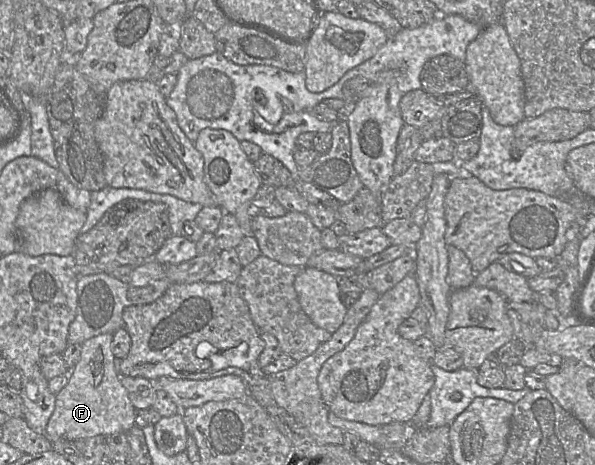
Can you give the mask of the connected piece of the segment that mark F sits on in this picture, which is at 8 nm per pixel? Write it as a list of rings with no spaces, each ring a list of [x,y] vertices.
[[[106,333],[81,344],[80,358],[69,369],[67,384],[55,395],[55,409],[44,432],[51,442],[113,435],[135,425],[135,407],[116,373],[112,339],[113,334]]]

